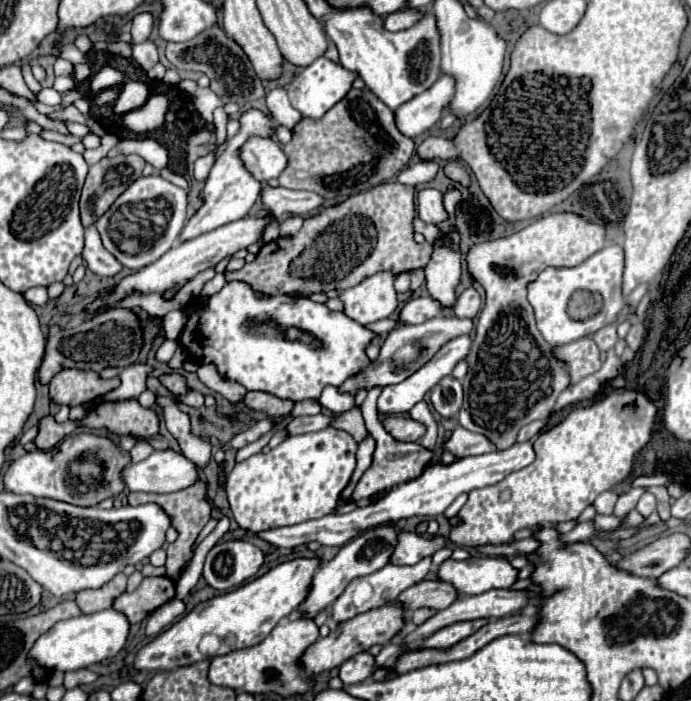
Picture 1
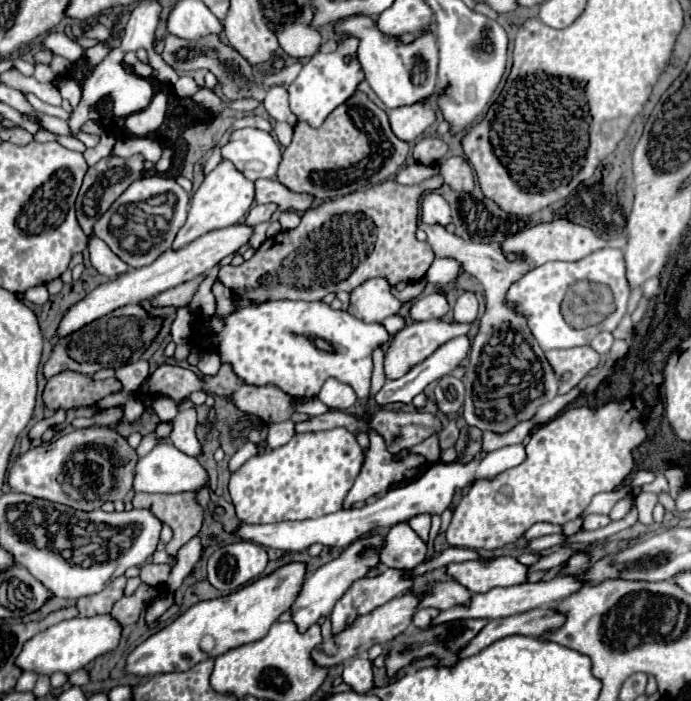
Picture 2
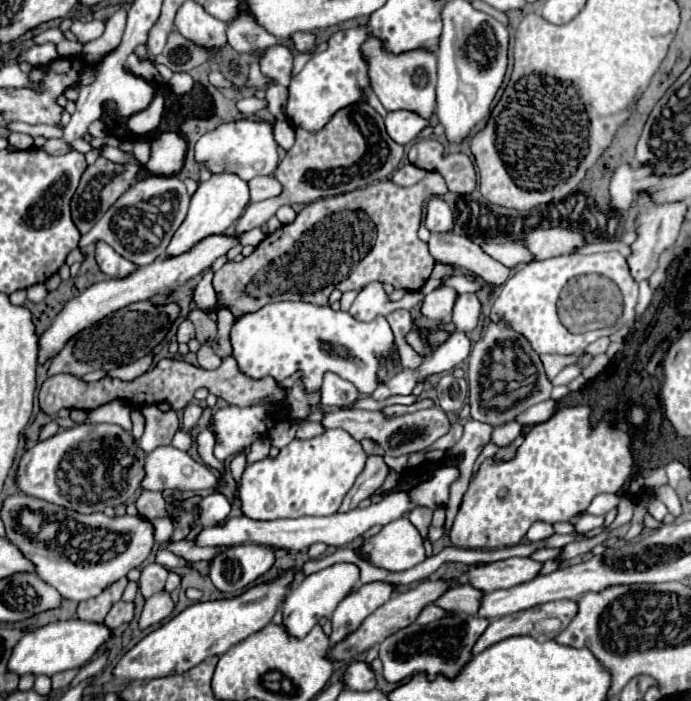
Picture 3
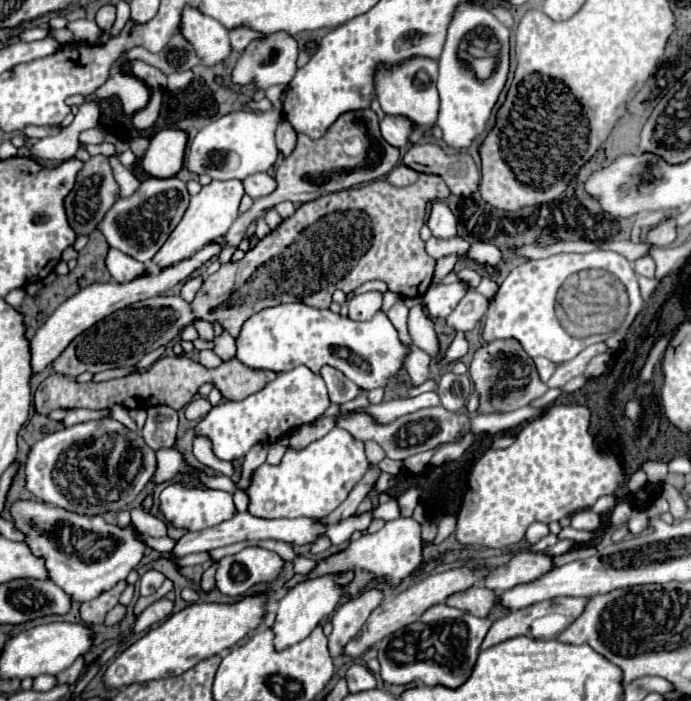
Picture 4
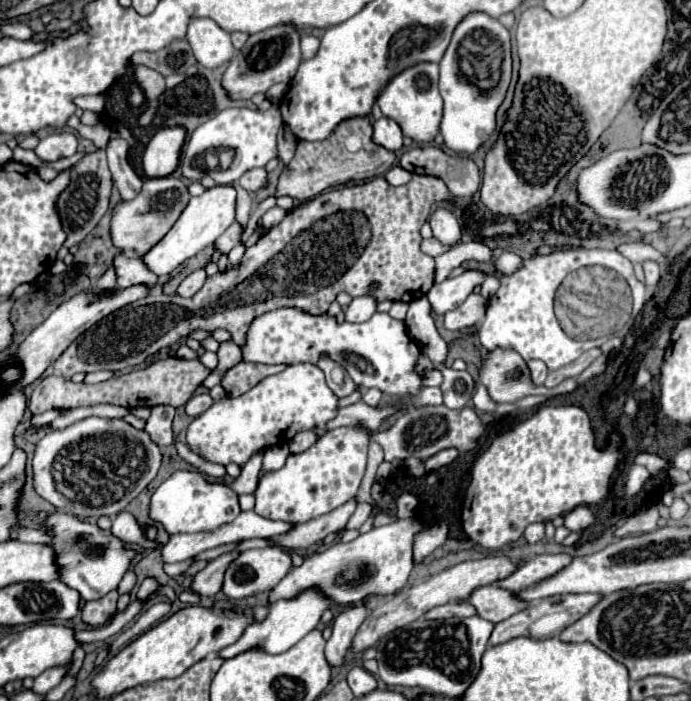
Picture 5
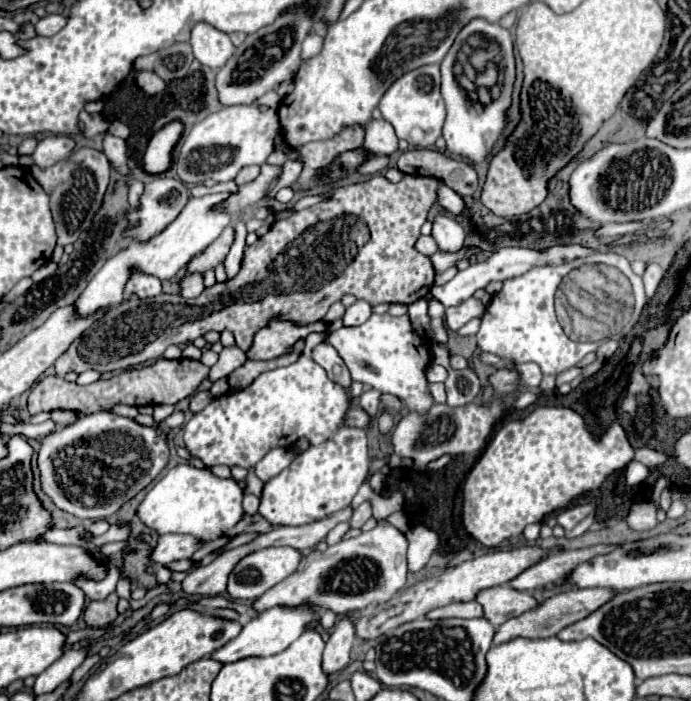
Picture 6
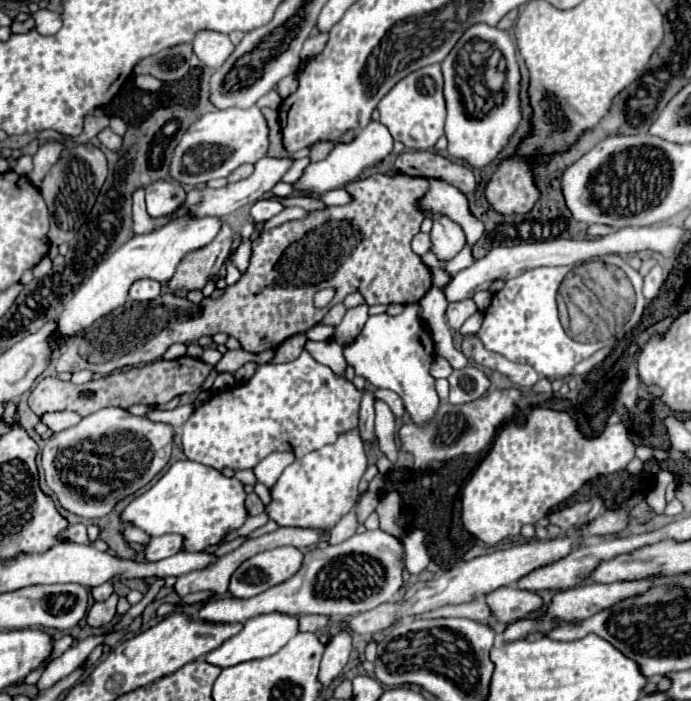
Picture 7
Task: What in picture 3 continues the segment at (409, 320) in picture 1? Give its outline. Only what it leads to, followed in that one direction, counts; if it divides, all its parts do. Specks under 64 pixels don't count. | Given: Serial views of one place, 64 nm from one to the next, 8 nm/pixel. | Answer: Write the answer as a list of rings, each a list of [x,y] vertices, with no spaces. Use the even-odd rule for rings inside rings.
[[[450,286],[432,290],[424,298],[424,302],[420,306],[420,314],[424,318],[430,318],[430,320],[448,320],[450,314],[452,314],[454,298],[456,298],[456,290],[450,288]]]

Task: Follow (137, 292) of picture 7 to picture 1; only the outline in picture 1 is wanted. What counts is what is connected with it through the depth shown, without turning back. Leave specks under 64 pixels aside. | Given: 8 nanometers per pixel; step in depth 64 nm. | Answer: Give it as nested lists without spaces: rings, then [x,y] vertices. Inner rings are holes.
[[[94,224],[86,228],[86,246],[84,246],[82,258],[86,260],[86,266],[100,276],[114,276],[122,270],[120,262],[116,262],[116,258],[112,258],[112,254],[104,250],[100,234]]]

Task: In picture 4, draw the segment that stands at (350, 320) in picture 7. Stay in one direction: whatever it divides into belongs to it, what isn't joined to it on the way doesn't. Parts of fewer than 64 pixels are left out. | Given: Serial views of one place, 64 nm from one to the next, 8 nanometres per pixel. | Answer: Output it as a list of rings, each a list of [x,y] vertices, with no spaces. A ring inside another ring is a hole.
[[[366,292],[350,302],[348,316],[352,320],[370,320],[382,308],[382,292]]]

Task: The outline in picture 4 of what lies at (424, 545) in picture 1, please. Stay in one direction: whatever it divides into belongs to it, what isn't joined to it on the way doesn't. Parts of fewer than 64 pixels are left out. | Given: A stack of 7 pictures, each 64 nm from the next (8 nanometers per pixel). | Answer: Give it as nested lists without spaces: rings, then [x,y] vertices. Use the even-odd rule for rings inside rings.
[[[396,518],[392,522],[386,522],[382,530],[378,530],[376,534],[364,534],[360,540],[354,540],[346,550],[332,554],[328,560],[322,560],[318,564],[318,568],[310,574],[310,576],[300,576],[296,574],[286,586],[296,586],[298,582],[312,578],[312,576],[320,576],[326,572],[340,572],[340,570],[354,570],[356,578],[354,582],[350,582],[350,586],[344,588],[344,594],[356,596],[360,590],[364,590],[370,580],[374,576],[386,576],[390,586],[400,584],[418,564],[422,562],[422,538],[420,538],[420,524],[412,518]]]

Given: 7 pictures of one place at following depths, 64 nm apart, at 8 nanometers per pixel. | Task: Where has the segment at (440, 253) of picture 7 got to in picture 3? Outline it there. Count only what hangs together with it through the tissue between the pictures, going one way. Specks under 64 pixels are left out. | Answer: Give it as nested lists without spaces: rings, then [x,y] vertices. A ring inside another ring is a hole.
[[[432,196],[426,204],[426,218],[424,218],[424,224],[428,230],[436,230],[436,232],[452,232],[452,210],[450,206],[438,198],[438,196]]]

